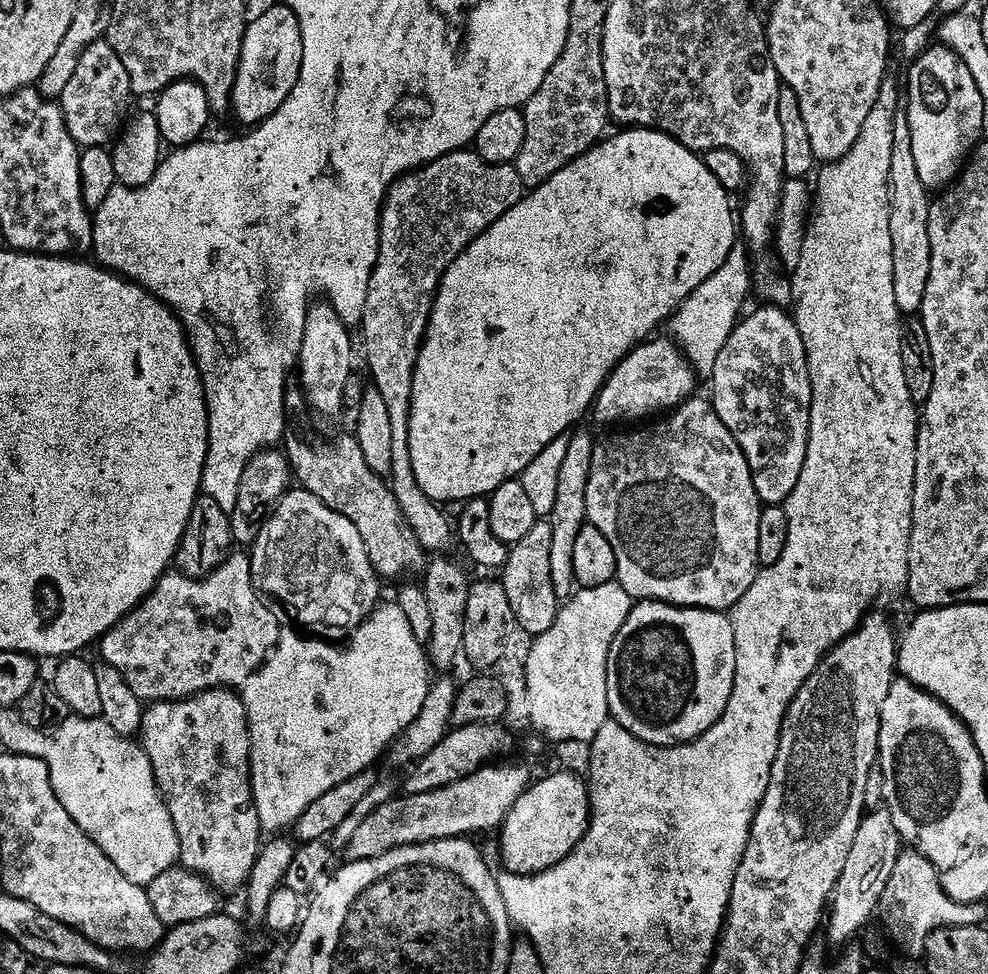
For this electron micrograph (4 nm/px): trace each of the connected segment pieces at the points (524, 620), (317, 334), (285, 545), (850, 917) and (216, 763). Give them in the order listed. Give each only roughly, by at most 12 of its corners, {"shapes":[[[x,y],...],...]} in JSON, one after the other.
{"shapes":[[[551,526],[511,545],[502,583],[521,633],[554,626]],[[331,303],[308,309],[299,387],[320,416],[345,411],[352,336]],[[289,491],[250,555],[300,624],[355,630],[381,603],[362,534]],[[886,810],[869,811],[826,920],[840,946],[869,927],[902,841]],[[235,691],[153,703],[139,735],[180,846],[241,891],[262,847]]]}

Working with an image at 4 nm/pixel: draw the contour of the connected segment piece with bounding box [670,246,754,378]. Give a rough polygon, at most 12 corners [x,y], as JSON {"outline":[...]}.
{"outline":[[743,247],[670,321],[697,377],[711,378],[754,288]]}

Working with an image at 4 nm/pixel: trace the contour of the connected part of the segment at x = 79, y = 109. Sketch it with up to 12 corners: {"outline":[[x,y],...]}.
{"outline":[[107,39],[82,54],[58,103],[74,142],[108,148],[134,93]]}

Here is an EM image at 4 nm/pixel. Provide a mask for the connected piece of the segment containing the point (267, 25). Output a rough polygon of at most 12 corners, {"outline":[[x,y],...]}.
{"outline":[[282,2],[249,23],[231,111],[259,126],[290,98],[302,26]]}

